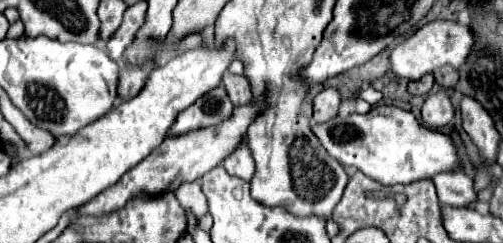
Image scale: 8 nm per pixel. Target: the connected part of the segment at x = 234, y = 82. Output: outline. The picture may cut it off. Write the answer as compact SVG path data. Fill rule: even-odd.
M227 71L225 77L223 77L223 85L225 85L225 89L227 89L227 93L229 93L229 97L231 97L231 101L233 101L235 107L249 103L251 97L253 97L251 83L243 75L233 75L233 73Z

